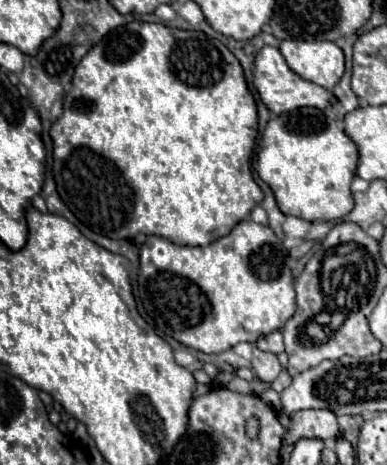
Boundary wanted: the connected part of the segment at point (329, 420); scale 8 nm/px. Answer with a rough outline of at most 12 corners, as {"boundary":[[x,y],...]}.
{"boundary":[[325,409],[297,411],[283,447],[301,437],[335,439],[337,417]]}

